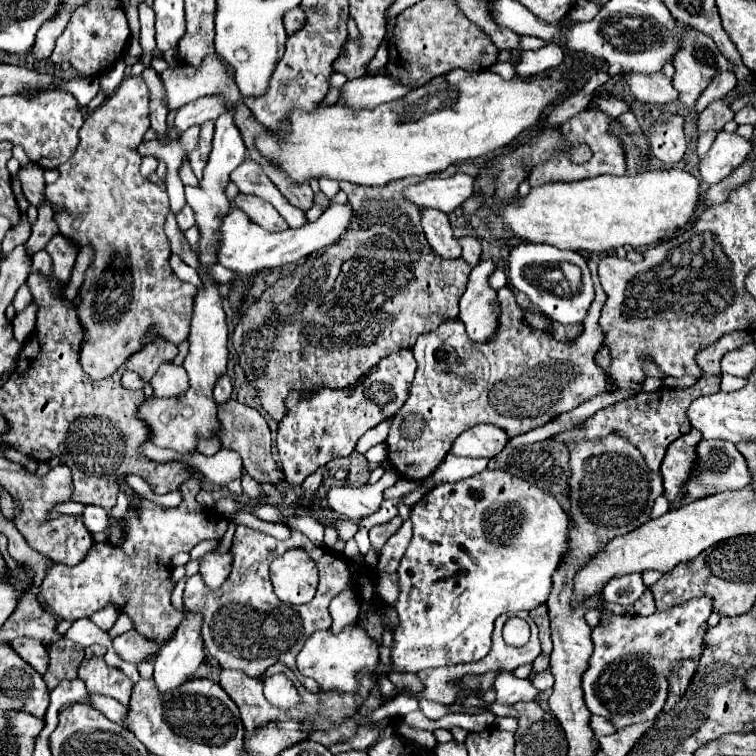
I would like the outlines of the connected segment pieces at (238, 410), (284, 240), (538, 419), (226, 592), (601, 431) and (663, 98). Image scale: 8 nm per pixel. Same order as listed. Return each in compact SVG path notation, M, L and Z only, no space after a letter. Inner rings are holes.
M230 400L226 406L220 406L218 420L222 422L220 440L224 448L230 448L238 452L244 460L244 468L252 478L266 478L266 476L282 476L282 470L272 458L272 440L270 440L270 428L266 424L266 418L256 408L250 408L246 404L240 404L236 400Z
M332 204L330 208L324 210L324 214L316 220L316 222L306 222L304 226L292 230L284 230L284 232L266 232L264 228L260 228L258 224L254 224L242 210L232 208L224 218L222 218L222 226L220 226L220 242L218 242L218 262L226 268L232 268L236 272L234 278L234 288L232 294L228 296L228 300L232 302L232 306L240 306L242 298L248 292L248 282L250 276L262 268L276 268L288 262L296 262L324 246L330 246L330 242L336 242L336 238L340 238L340 234L344 234L344 230L348 228L348 222L352 222L352 206L346 204Z
M588 260L588 266L590 266L594 288L596 288L596 298L588 310L582 334L572 342L560 342L550 332L540 332L540 330L528 328L522 322L522 308L516 304L516 298L508 286L504 286L498 292L500 328L496 328L496 334L490 338L490 342L472 342L468 338L468 334L464 332L464 324L460 322L460 318L448 318L448 322L442 322L442 326L438 326L434 332L422 334L418 338L418 342L412 348L414 358L418 362L416 378L412 382L408 400L404 402L402 410L394 416L390 436L388 436L388 444L390 444L388 458L398 468L398 472L402 476L406 476L410 480L428 478L434 472L434 468L448 454L448 450L452 448L452 442L464 430L468 430L480 422L500 426L512 438L512 436L518 436L528 430L544 426L554 416L574 410L574 408L578 408L578 404L592 400L598 394L606 394L608 376L596 364L594 356L602 346L604 334L598 326L598 318L600 318L600 310L602 310L608 296L604 294L602 286L600 286L596 262ZM484 358L490 364L490 378L486 382L486 390L484 390Z
M238 524L230 550L232 550L232 570L224 580L224 586L220 586L220 590L208 590L200 574L186 578L186 590L184 590L184 608L202 614L204 648L210 656L214 656L220 662L222 668L244 670L246 674L260 676L268 666L276 662L284 662L296 674L298 672L296 654L300 652L300 646L304 646L308 634L316 630L328 630L332 626L328 604L346 588L354 588L358 594L358 600L364 608L364 618L358 616L358 624L370 634L370 638L380 642L386 626L390 626L392 632L396 630L396 608L386 606L380 600L376 590L378 576L376 574L372 576L372 570L362 570L360 574L354 574L350 570L352 562L346 556L314 546L300 532L292 532L290 540L282 542L268 534ZM292 548L304 548L308 556L316 562L316 568L320 572L316 596L304 606L280 602L270 586L270 574L268 574L270 562ZM362 574L364 574L364 588L360 586Z
M702 376L696 380L694 386L690 388L666 388L662 386L660 390L652 390L652 392L638 392L636 396L616 402L608 408L598 410L594 416L586 418L580 426L560 432L556 436L552 436L552 440L556 442L578 442L578 440L600 440L608 434L620 434L624 440L628 440L630 444L634 444L646 464L650 466L650 470L660 470L662 458L666 454L666 448L670 446L670 442L674 442L676 438L680 438L682 434L686 434L692 426L688 422L688 406L704 396L704 394L714 394L720 390L720 376Z
M666 64L658 74L626 74L626 76L636 100L644 104L664 106L680 100L680 94L676 94L676 88L672 86L672 74L674 66Z

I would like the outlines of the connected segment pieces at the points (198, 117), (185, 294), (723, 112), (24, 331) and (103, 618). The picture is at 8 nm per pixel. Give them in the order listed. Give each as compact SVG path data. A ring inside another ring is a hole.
M214 94L198 98L196 102L188 102L176 114L176 128L178 128L178 132L184 132L190 126L202 124L206 120L216 120L226 110L226 104L228 102L224 102L224 98L216 98Z
M130 76L122 80L116 92L84 120L76 152L64 166L58 166L58 180L46 186L46 198L56 212L54 220L60 232L74 238L80 246L92 244L96 250L94 262L88 268L86 280L80 288L82 304L78 306L80 324L84 326L80 362L84 372L94 380L110 376L118 366L124 364L130 354L138 352L150 324L156 324L156 334L162 334L174 344L180 344L184 338L188 338L188 322L192 320L192 302L198 288L176 278L168 264L170 246L162 228L170 210L168 194L138 174L140 156L136 148L148 128L148 88L142 76Z
M724 100L712 102L712 106L708 106L698 118L698 134L706 134L712 130L720 132L724 128L724 124L732 118L734 118L734 112L730 110L730 106Z
M30 302L26 306L26 310L22 310L20 314L14 316L12 328L14 328L14 338L18 344L24 344L24 338L30 336L32 328L34 328L34 320L36 320L36 304L34 302Z
M106 606L106 608L102 608L90 616L90 620L102 630L108 630L116 622L116 618L118 618L118 610L114 606Z

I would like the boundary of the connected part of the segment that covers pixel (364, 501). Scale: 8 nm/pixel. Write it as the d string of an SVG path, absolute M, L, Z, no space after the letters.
M388 470L376 484L366 484L358 488L350 486L332 486L326 494L328 506L352 520L360 520L372 512L376 512L382 504L382 490L394 486L400 480L396 470Z

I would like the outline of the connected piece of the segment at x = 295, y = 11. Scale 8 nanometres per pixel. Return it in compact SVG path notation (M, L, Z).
M296 6L284 14L284 26L286 26L288 36L294 34L296 30L300 30L300 26L304 26L304 12L300 10L300 6Z

